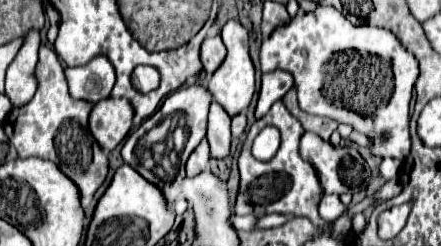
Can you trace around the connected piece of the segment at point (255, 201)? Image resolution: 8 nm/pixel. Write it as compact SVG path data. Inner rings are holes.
M276 102L270 112L256 120L250 130L246 132L246 140L242 144L242 152L238 156L238 170L240 170L240 188L234 204L236 214L254 214L254 216L264 216L264 214L292 214L292 216L306 216L312 218L314 226L322 230L326 222L318 214L318 202L322 198L322 188L316 178L316 172L308 162L304 162L298 154L298 142L300 134L304 134L304 128L300 122L286 110L282 102ZM264 126L276 126L282 136L282 144L276 152L276 156L270 162L260 162L252 156L250 146L254 136L264 128Z

